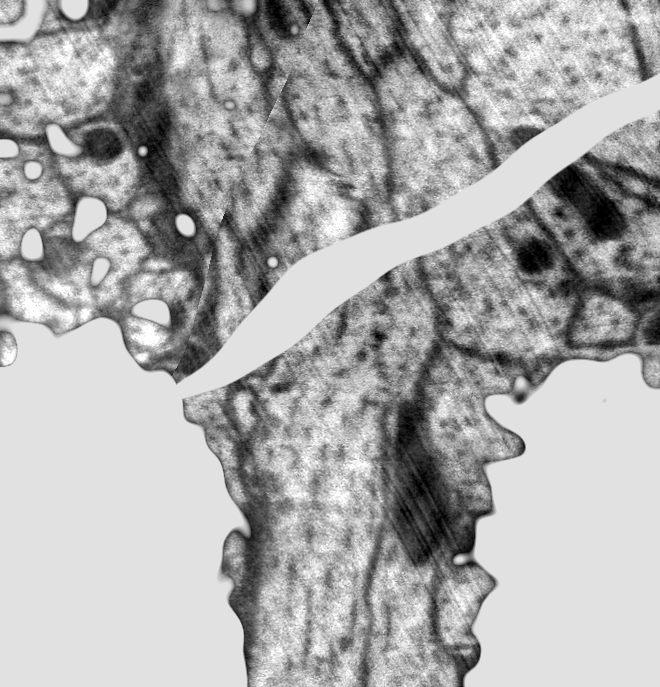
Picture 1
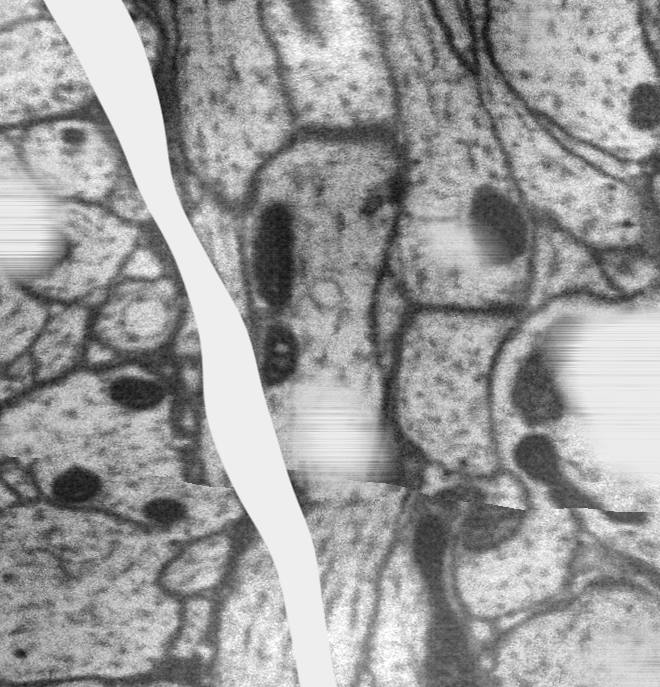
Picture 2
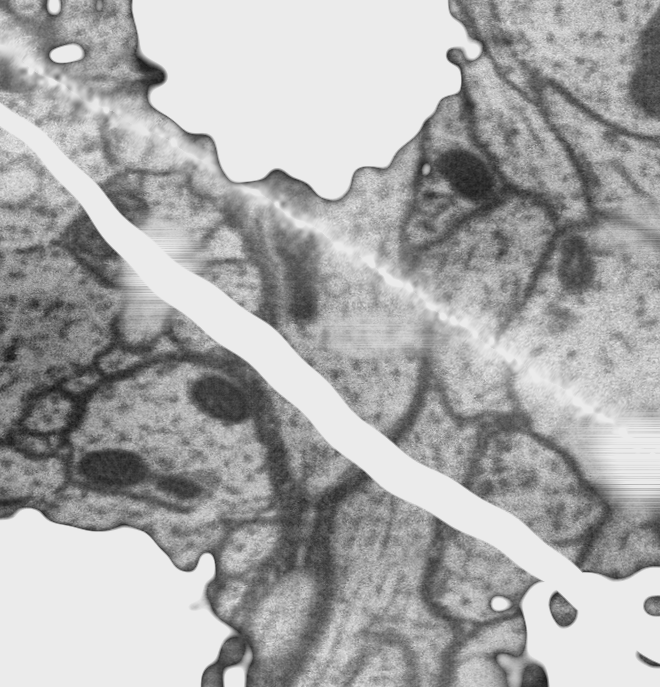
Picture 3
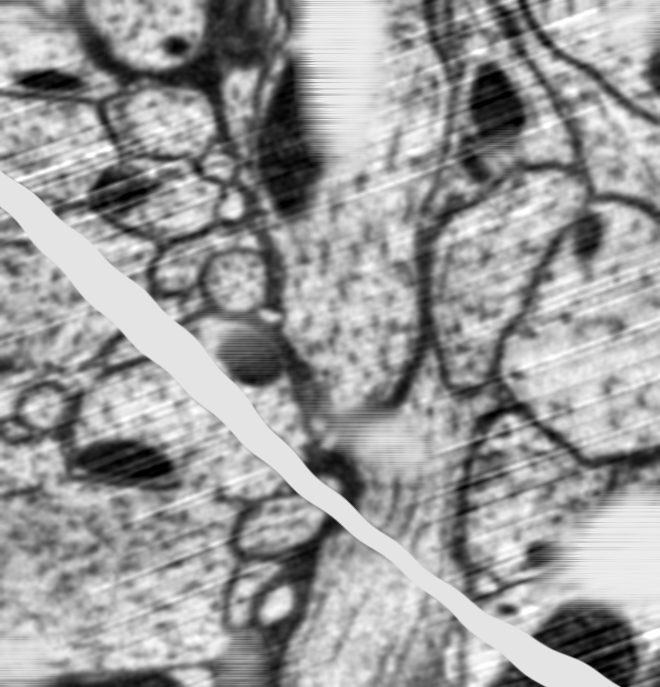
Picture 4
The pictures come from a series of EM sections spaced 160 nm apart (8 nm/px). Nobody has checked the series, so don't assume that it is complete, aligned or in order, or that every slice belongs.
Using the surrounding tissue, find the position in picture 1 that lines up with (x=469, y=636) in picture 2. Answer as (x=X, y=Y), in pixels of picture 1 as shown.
(x=455, y=653)

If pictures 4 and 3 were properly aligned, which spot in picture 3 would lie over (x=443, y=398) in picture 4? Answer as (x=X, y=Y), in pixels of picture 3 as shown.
(x=452, y=401)

